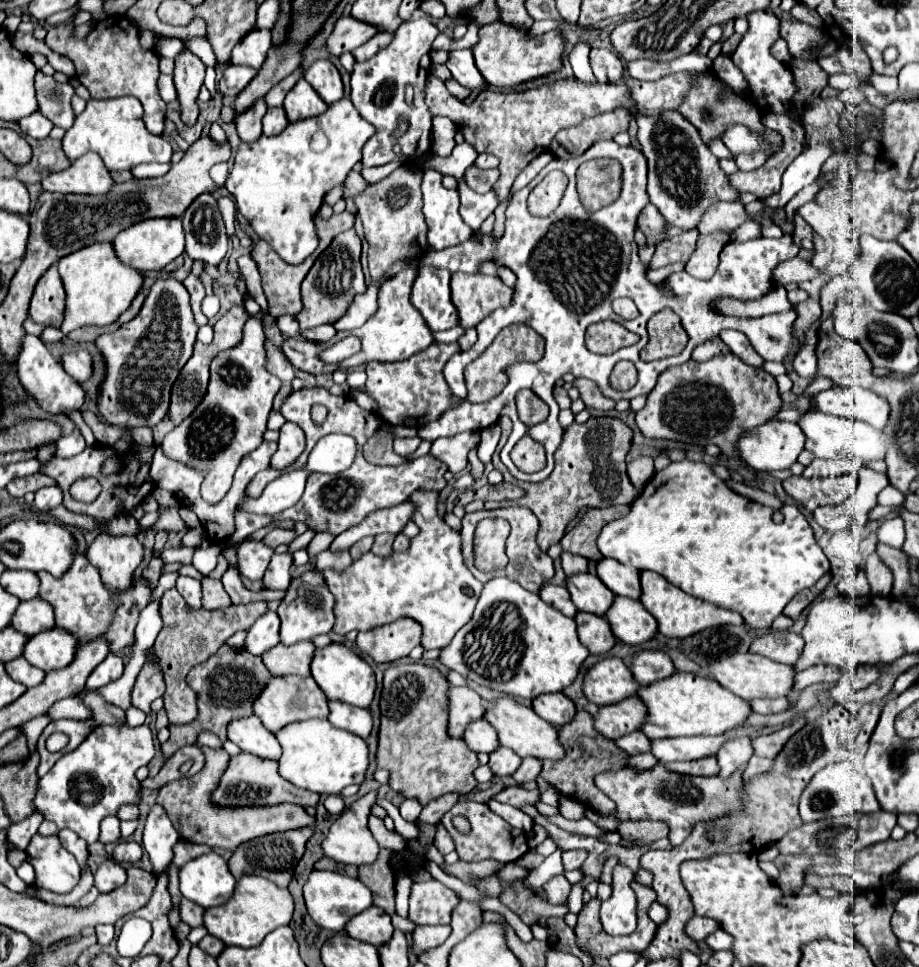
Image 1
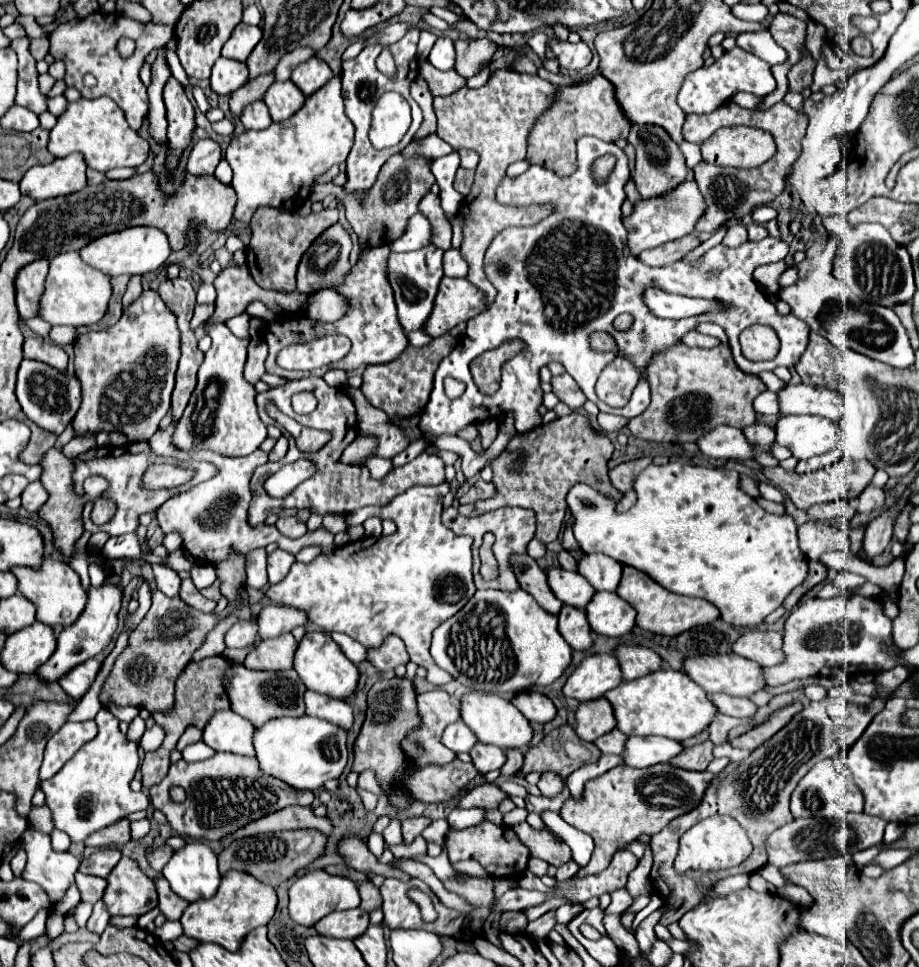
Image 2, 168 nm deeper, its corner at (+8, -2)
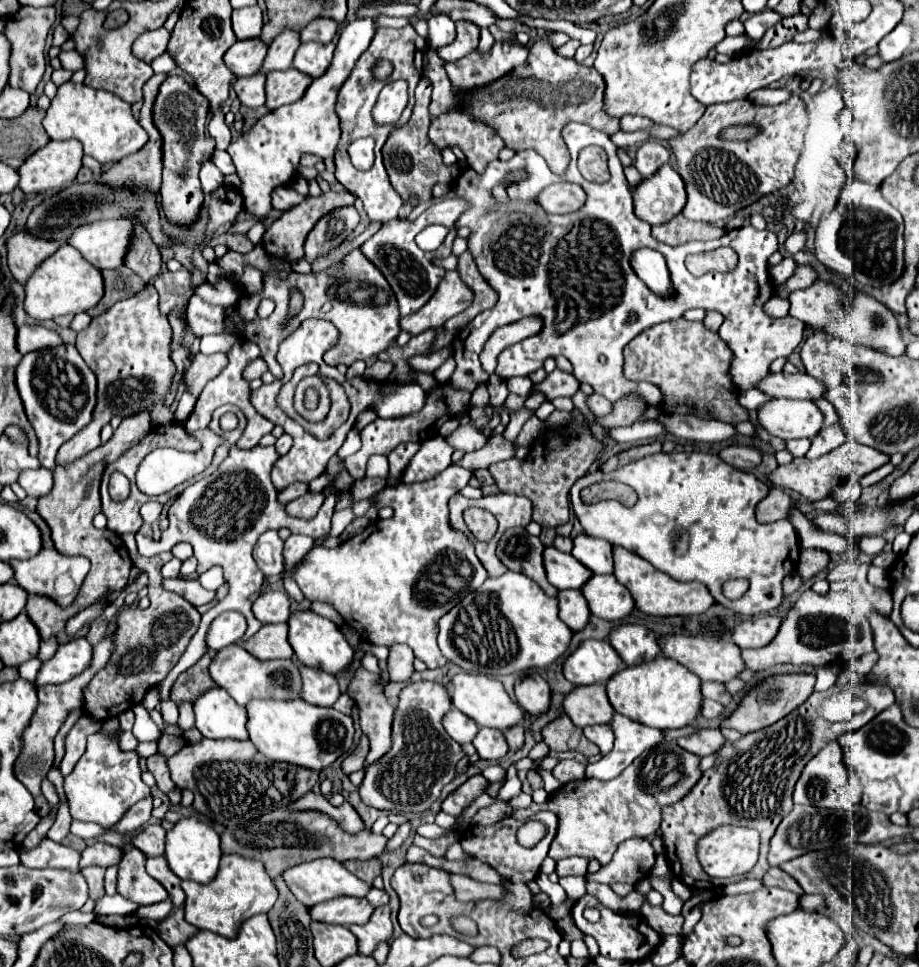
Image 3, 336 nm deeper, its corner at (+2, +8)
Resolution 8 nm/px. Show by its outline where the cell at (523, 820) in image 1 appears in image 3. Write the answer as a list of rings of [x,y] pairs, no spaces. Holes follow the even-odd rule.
[[[320,858],[320,860],[312,860],[312,862],[302,862],[298,866],[292,866],[288,868],[284,874],[282,874],[284,882],[288,884],[290,892],[306,906],[314,906],[314,904],[320,904],[320,902],[326,902],[326,900],[332,900],[332,898],[338,898],[338,896],[356,896],[356,898],[362,898],[366,896],[366,892],[370,890],[370,886],[366,882],[362,882],[360,878],[356,878],[354,874],[350,874],[342,862],[334,860],[334,858]]]

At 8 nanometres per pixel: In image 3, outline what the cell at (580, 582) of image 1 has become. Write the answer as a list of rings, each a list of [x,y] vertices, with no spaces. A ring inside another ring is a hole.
[[[552,546],[544,548],[544,568],[548,574],[548,582],[558,590],[582,588],[582,584],[586,584],[586,580],[592,576],[592,572],[572,554],[558,552]]]

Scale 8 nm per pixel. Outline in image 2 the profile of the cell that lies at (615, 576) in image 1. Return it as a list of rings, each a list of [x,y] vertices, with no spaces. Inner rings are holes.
[[[584,554],[578,562],[578,572],[596,588],[614,592],[620,584],[622,564],[604,554]]]

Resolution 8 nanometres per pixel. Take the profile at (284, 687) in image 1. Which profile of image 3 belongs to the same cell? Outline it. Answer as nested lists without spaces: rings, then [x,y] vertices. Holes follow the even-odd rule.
[[[226,646],[220,650],[214,660],[210,662],[210,676],[212,680],[228,690],[228,694],[240,704],[246,706],[250,700],[296,700],[300,698],[300,674],[292,660],[258,660],[250,652],[246,652],[242,646]]]

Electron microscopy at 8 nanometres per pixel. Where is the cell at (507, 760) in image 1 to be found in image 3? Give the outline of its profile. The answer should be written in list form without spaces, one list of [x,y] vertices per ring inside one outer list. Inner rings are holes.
[[[480,728],[472,744],[482,760],[500,760],[508,752],[504,732],[492,728]]]

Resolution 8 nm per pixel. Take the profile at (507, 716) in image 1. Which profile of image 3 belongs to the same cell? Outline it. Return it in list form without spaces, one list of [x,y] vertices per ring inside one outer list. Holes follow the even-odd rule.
[[[456,674],[450,680],[452,684],[452,704],[466,714],[468,718],[472,718],[478,726],[488,726],[488,728],[496,728],[496,730],[508,730],[514,724],[520,724],[524,718],[524,710],[510,700],[510,696],[506,694],[502,682],[498,682],[492,676],[482,676],[482,674]]]

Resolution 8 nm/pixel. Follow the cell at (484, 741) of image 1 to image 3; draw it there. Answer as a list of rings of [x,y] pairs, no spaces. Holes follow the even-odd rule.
[[[452,708],[444,718],[442,718],[442,726],[448,732],[448,736],[452,740],[456,740],[458,744],[468,744],[474,740],[478,726],[474,724],[474,720],[466,718],[462,712],[458,712],[456,708]]]

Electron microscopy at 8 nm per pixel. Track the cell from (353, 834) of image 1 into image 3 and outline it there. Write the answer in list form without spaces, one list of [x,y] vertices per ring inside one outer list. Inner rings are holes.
[[[358,668],[348,686],[350,698],[356,702],[360,710],[360,728],[370,740],[370,754],[366,762],[376,762],[390,750],[390,726],[394,708],[384,696],[384,686],[380,684],[380,676],[368,672],[366,668]]]

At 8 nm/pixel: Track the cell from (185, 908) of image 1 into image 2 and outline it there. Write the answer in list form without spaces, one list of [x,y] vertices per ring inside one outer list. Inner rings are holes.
[[[164,878],[156,880],[156,890],[158,890],[158,908],[160,912],[168,918],[168,920],[180,920],[180,914],[186,910],[188,902],[182,900],[180,896],[176,896],[168,882]]]

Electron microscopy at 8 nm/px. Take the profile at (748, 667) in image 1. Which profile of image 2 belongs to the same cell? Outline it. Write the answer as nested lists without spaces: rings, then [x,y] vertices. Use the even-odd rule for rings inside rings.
[[[714,654],[714,656],[686,658],[684,660],[684,670],[708,694],[724,692],[724,694],[730,694],[730,696],[752,696],[754,692],[758,692],[766,686],[762,666],[758,666],[756,662],[746,660],[744,656],[738,656],[738,654]]]

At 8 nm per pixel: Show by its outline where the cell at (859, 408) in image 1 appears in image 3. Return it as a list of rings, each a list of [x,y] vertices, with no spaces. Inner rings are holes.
[[[770,372],[754,388],[758,388],[770,398],[804,398],[804,400],[822,398],[822,392],[824,392],[824,386],[818,380],[812,380],[806,372],[800,372],[800,374]]]

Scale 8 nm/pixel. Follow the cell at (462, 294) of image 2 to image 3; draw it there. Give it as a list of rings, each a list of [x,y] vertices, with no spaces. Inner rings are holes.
[[[446,272],[434,296],[418,312],[414,312],[414,316],[400,318],[400,328],[412,336],[428,328],[440,328],[448,318],[466,310],[466,306],[470,306],[470,300],[472,292],[460,280],[458,272]]]

